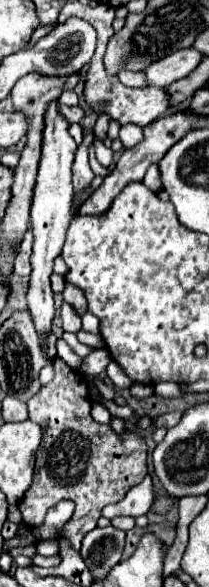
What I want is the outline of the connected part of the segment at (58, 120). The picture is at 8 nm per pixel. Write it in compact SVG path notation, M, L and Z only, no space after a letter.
M52 101L48 105L46 113L46 129L44 129L44 145L42 145L42 159L36 179L36 193L32 199L32 233L34 233L34 253L32 253L32 275L30 275L30 289L28 289L28 307L30 315L34 319L34 325L44 339L44 331L50 329L54 319L54 293L50 289L50 275L52 275L52 263L60 255L60 249L64 245L66 229L70 221L74 219L72 213L72 163L74 153L78 145L68 133L68 121L58 113L58 101Z

